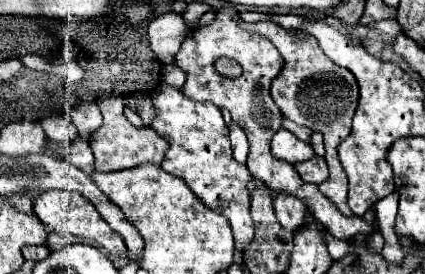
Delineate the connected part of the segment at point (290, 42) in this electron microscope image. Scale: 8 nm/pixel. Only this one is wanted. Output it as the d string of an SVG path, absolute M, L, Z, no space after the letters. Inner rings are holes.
M271 20L247 24L247 26L249 26L249 30L257 30L261 34L265 34L265 38L269 38L277 46L277 50L281 52L281 56L285 60L283 70L271 84L273 100L277 102L283 116L297 124L311 128L313 132L321 132L325 138L325 150L327 150L325 160L329 166L329 178L327 178L327 182L319 184L319 190L343 214L353 214L351 208L347 206L347 174L339 162L337 146L349 136L351 118L357 108L359 86L357 86L355 76L347 68L341 68L333 60L329 60L325 56L325 52L319 48L319 42L301 30L285 30Z

